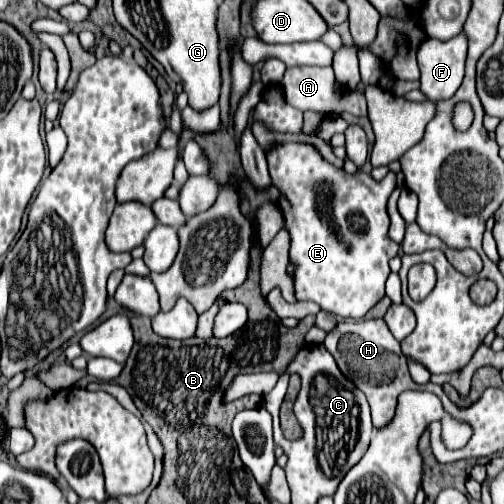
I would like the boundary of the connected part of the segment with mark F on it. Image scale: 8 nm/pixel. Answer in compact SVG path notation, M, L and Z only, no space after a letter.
M459 34L447 42L429 38L417 52L421 68L419 90L427 100L437 102L451 98L463 81L467 58L465 34Z

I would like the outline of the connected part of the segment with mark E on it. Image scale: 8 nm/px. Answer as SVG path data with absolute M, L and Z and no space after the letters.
M293 142L273 146L267 152L267 164L273 186L281 192L279 210L283 214L283 228L291 236L289 256L297 264L295 298L313 300L329 314L355 320L363 318L385 296L385 280L391 272L389 260L397 256L399 250L399 244L393 242L387 234L389 216L385 208L387 198L395 188L395 172L389 172L381 182L375 182L365 172L351 176L323 160L315 146Z

